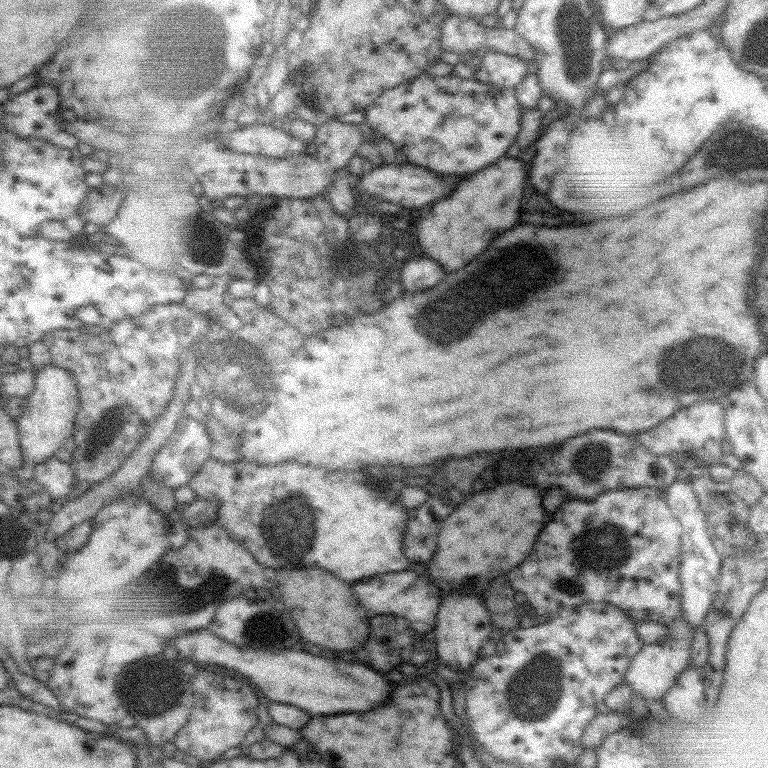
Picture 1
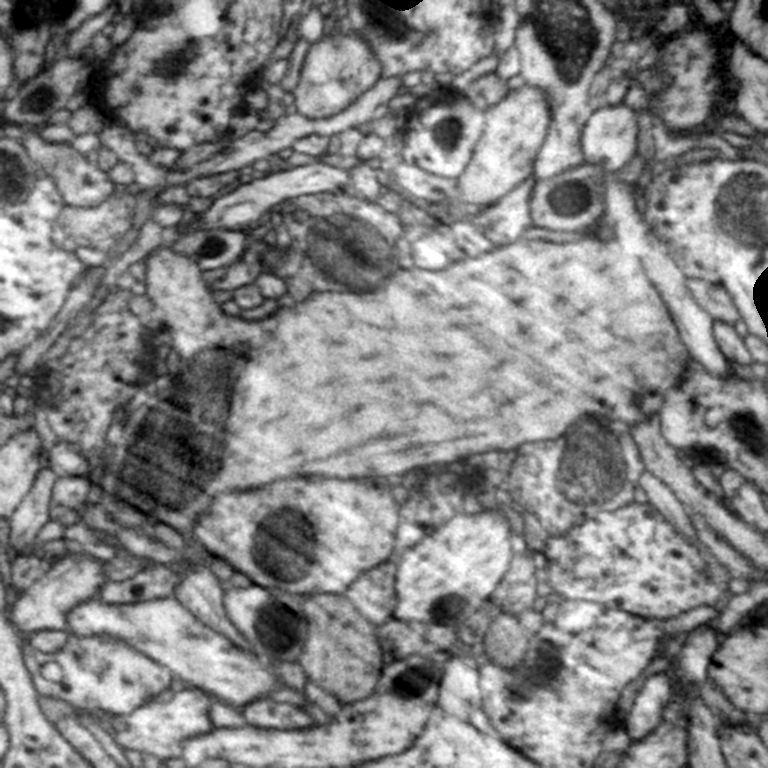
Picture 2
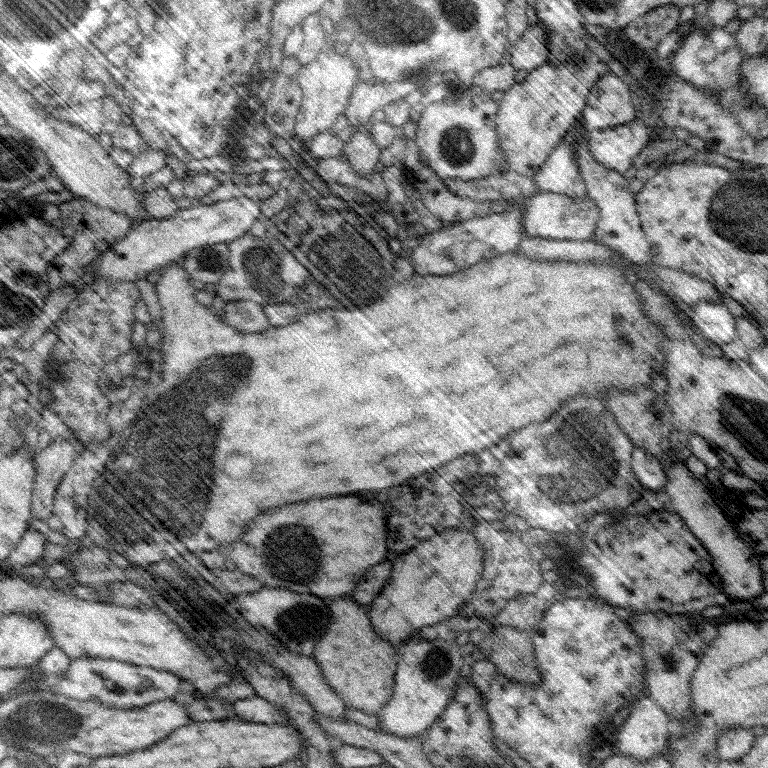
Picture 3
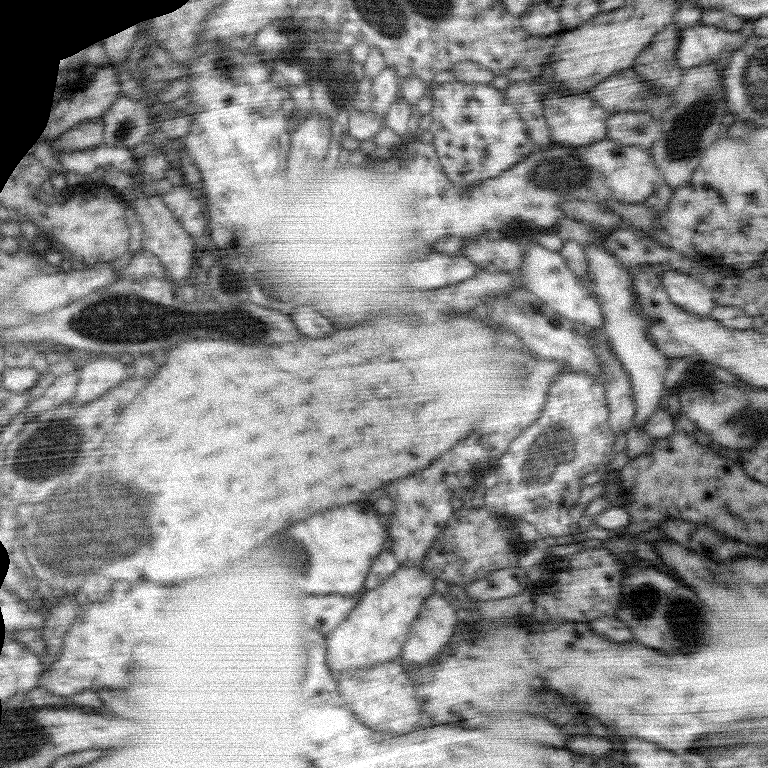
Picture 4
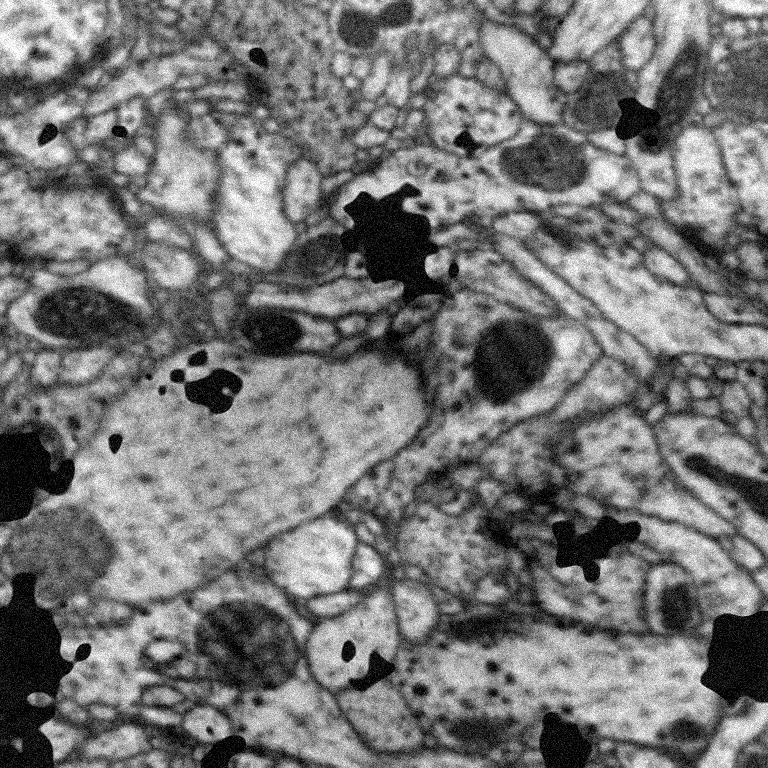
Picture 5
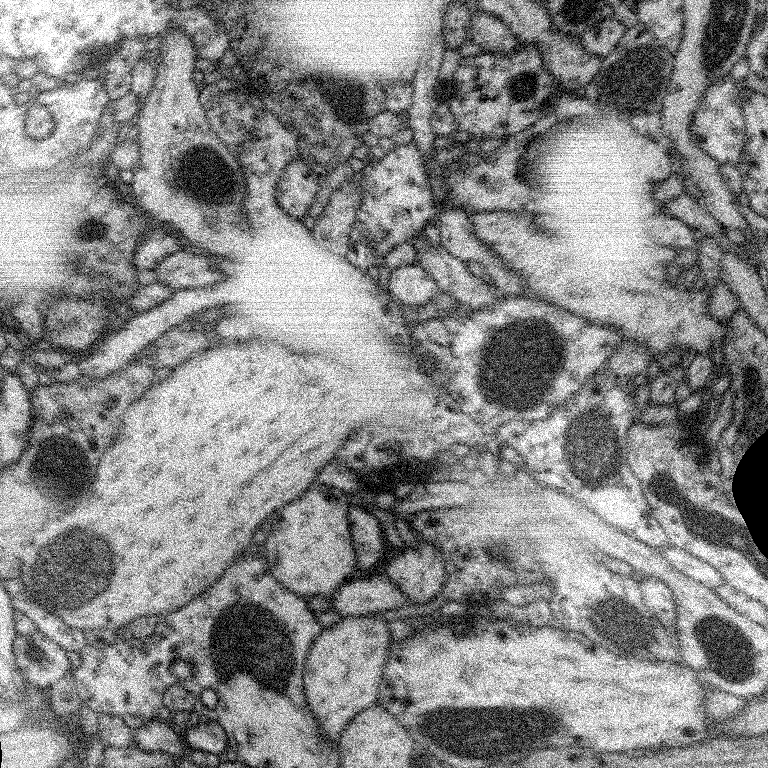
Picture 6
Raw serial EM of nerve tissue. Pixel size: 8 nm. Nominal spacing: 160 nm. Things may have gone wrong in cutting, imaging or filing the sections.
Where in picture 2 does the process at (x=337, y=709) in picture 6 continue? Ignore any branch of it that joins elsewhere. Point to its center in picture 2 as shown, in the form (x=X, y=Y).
(x=446, y=579)

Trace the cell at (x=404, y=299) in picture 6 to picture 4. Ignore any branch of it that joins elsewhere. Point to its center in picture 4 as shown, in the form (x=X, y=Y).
(x=437, y=272)

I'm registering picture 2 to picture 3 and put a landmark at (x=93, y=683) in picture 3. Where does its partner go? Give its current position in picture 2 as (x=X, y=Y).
(x=93, y=673)

